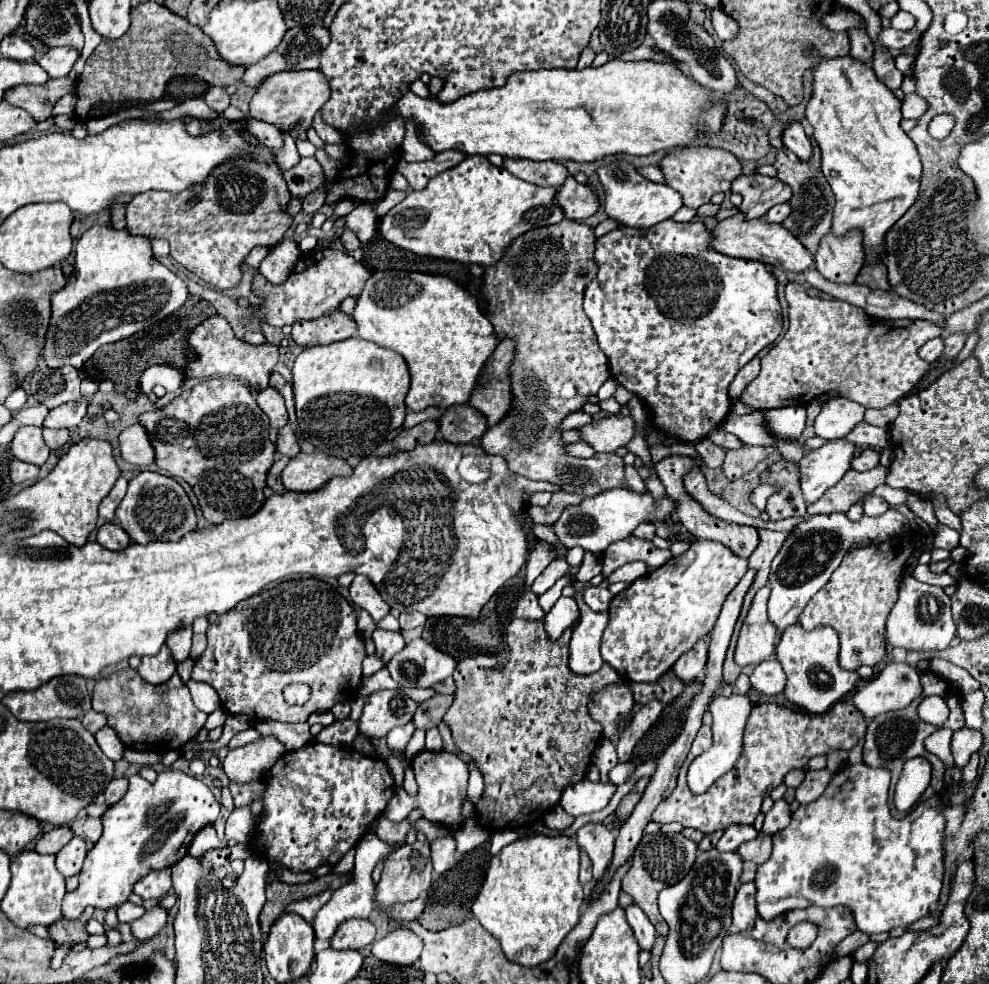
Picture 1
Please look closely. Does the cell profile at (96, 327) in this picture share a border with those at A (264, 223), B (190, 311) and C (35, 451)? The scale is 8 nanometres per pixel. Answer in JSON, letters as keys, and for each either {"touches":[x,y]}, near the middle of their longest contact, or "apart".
{"A":{"touches":[137,235]},"B":{"touches":[135,332]},"C":"apart"}

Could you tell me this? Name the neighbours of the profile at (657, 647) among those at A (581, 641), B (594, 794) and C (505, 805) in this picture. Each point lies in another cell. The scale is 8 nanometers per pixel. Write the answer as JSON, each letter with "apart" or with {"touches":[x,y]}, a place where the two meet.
{"A":{"touches":[601,638]},"B":"apart","C":{"touches":[615,670]}}

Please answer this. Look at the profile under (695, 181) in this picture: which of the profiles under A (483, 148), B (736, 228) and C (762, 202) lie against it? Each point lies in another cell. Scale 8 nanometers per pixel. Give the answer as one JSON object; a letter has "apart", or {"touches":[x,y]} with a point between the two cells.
{"A":{"touches":[681,147]},"B":"apart","C":{"touches":[733,180]}}

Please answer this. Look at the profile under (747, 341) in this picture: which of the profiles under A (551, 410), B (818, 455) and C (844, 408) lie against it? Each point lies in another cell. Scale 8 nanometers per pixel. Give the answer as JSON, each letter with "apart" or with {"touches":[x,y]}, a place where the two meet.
{"A":{"touches":[588,317]},"B":"apart","C":"apart"}

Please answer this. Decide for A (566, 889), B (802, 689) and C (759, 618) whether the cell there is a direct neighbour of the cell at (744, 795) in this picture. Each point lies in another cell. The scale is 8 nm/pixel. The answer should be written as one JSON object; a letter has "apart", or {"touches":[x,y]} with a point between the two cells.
{"A":"apart","B":{"touches":[824,711]},"C":"apart"}

